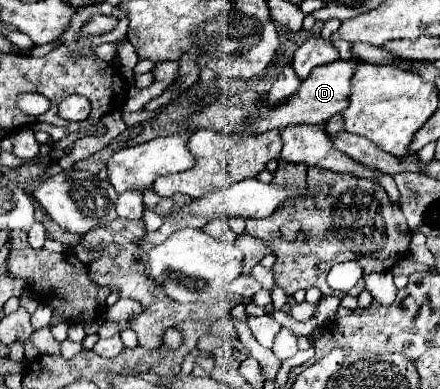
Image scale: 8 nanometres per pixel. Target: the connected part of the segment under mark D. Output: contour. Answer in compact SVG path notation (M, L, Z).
M334 60L332 64L314 68L310 72L310 78L306 78L306 82L302 82L300 90L292 98L288 98L278 108L272 108L272 110L262 108L260 116L256 116L254 132L266 132L266 130L290 126L290 124L318 124L318 122L322 124L330 116L346 110L350 104L350 80L352 80L358 64L360 64L358 60Z

